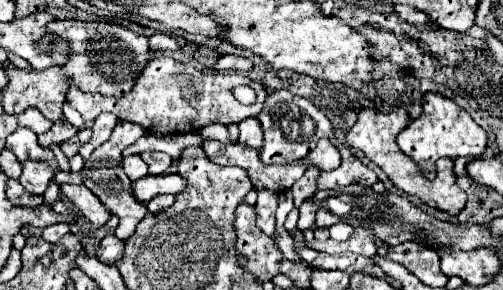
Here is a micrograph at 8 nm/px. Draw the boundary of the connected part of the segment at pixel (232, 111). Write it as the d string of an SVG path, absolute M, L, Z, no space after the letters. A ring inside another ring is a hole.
M154 57L144 75L136 79L136 87L124 95L124 97L104 97L98 93L82 93L76 87L70 87L66 99L68 103L82 115L82 119L94 121L100 113L110 111L122 121L138 123L144 131L148 133L160 133L160 135L170 135L170 133L190 133L190 131L200 131L202 127L210 123L240 123L246 117L258 117L258 113L264 107L264 99L268 97L268 91L264 85L252 81L246 75L214 75L214 73L204 73L198 71L190 65L178 63L172 57ZM236 85L250 85L256 89L256 103L252 107L246 107L238 103L232 95L232 87Z

